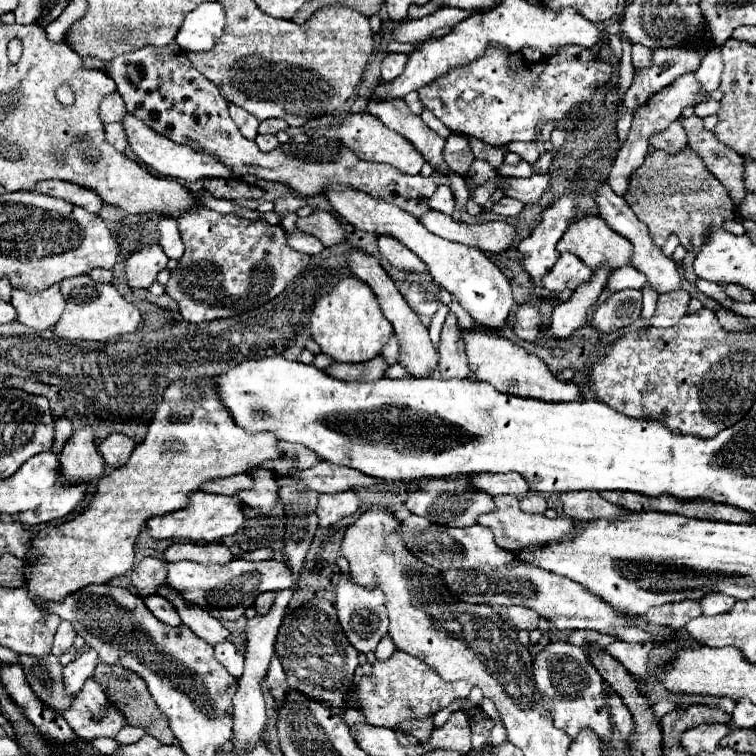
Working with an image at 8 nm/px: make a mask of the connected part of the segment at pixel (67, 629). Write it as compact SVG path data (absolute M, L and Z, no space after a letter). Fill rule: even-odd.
M61 622L59 628L57 628L57 634L55 634L55 640L53 640L53 648L51 648L51 652L53 652L55 656L65 654L65 652L73 646L75 636L77 636L77 634L75 634L71 622Z

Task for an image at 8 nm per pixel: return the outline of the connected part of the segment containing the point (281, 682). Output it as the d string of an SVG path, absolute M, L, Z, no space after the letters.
M273 658L273 660L271 660L271 666L269 666L269 672L267 672L265 684L267 684L267 688L271 690L271 694L275 696L275 706L281 704L281 700L283 700L285 692L289 690L289 686L287 686L285 672L283 672L283 666L281 666L279 658Z

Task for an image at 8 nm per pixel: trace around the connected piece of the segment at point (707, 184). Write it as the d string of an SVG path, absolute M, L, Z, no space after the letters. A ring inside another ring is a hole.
M689 146L679 154L667 154L663 150L647 154L643 166L633 174L627 202L637 218L647 224L657 248L663 248L667 236L675 232L685 248L693 244L697 252L709 226L721 226L723 220L735 216L727 188L703 166L701 158Z

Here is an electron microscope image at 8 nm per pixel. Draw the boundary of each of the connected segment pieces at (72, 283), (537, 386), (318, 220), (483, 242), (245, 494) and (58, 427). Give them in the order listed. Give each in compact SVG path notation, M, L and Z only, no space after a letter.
M89 274L73 276L61 282L61 292L67 300L67 306L55 324L55 334L67 340L97 340L105 342L115 336L135 332L141 324L141 312L135 304L127 302L113 284L95 282Z
M465 332L463 334L467 346L469 368L477 380L493 384L497 390L505 394L517 394L527 398L543 398L547 402L567 402L567 400L581 400L579 388L573 382L557 380L543 360L533 354L527 354L517 344L511 344L505 338L499 338L489 332Z
M315 210L313 214L299 218L297 230L319 238L323 242L323 246L333 246L345 238L345 230L337 222L337 218L329 212L323 212L323 210Z
M429 210L423 218L419 218L423 226L451 242L461 242L465 246L499 254L507 250L517 240L517 228L509 222L483 222L483 224L467 224L467 222L457 222L451 216L439 214L435 210Z
M253 468L251 474L255 478L255 486L239 492L239 498L245 506L253 508L257 514L269 514L279 498L277 476L265 468Z
M59 416L59 418L55 420L55 444L53 444L53 448L51 448L55 454L61 452L63 442L69 440L71 432L73 432L73 420L71 420L69 416Z

